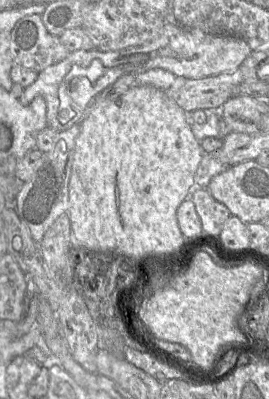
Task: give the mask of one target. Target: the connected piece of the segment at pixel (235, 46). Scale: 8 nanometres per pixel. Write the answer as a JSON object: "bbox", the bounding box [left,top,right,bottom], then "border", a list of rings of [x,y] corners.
{"bbox":[19,20,251,132],"border":[[[170,20],[154,39],[139,46],[116,51],[95,48],[71,52],[62,61],[39,72],[37,80],[24,89],[19,101],[21,105],[28,106],[36,96],[42,96],[47,104],[47,126],[61,132],[79,123],[93,100],[124,74],[136,75],[162,68],[178,77],[201,79],[235,71],[251,51],[241,37],[187,28]]]}

